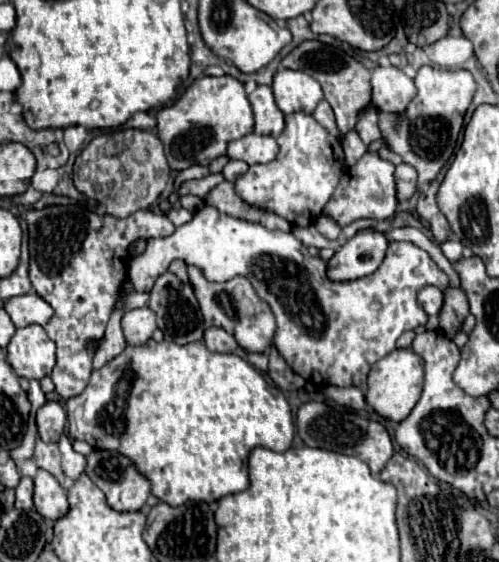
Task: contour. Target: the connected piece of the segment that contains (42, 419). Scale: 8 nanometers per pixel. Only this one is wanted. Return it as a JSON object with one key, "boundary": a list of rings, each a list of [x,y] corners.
{"boundary":[[[47,402],[37,410],[37,428],[39,436],[45,442],[57,442],[65,430],[67,412],[59,402]]]}

